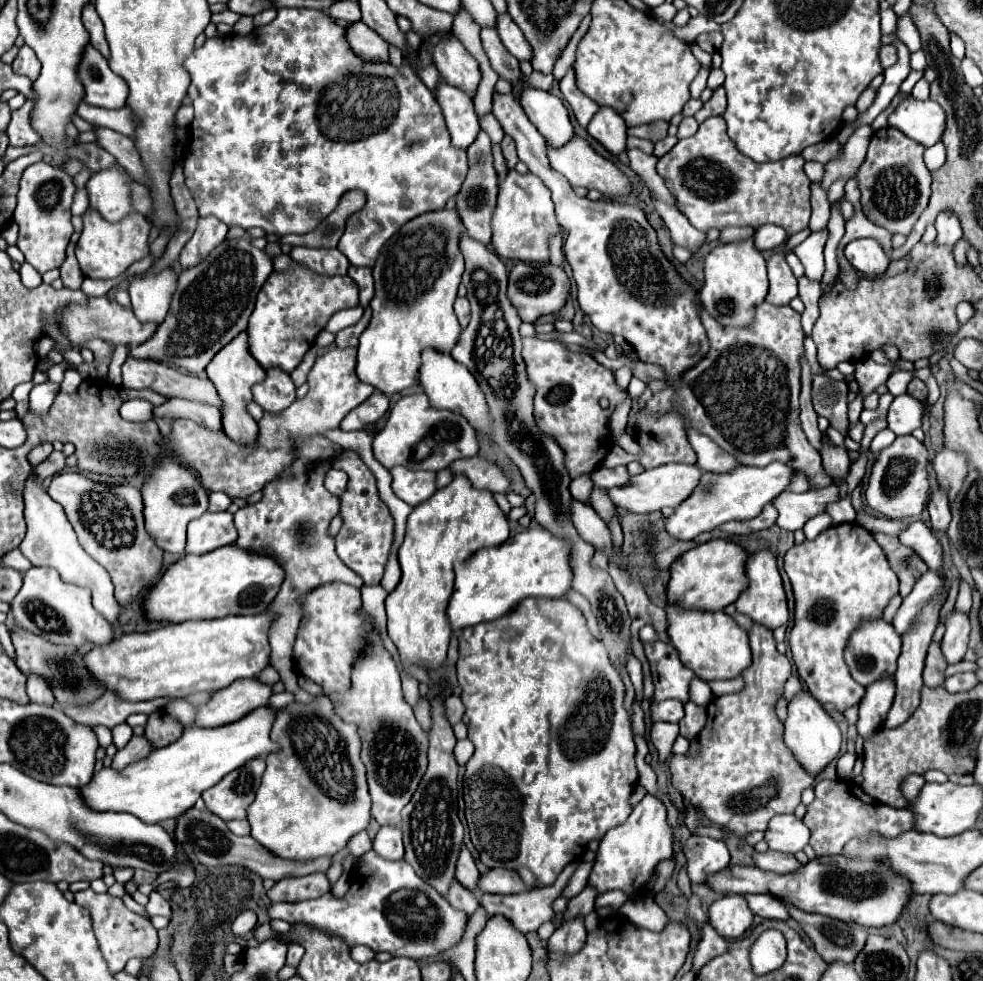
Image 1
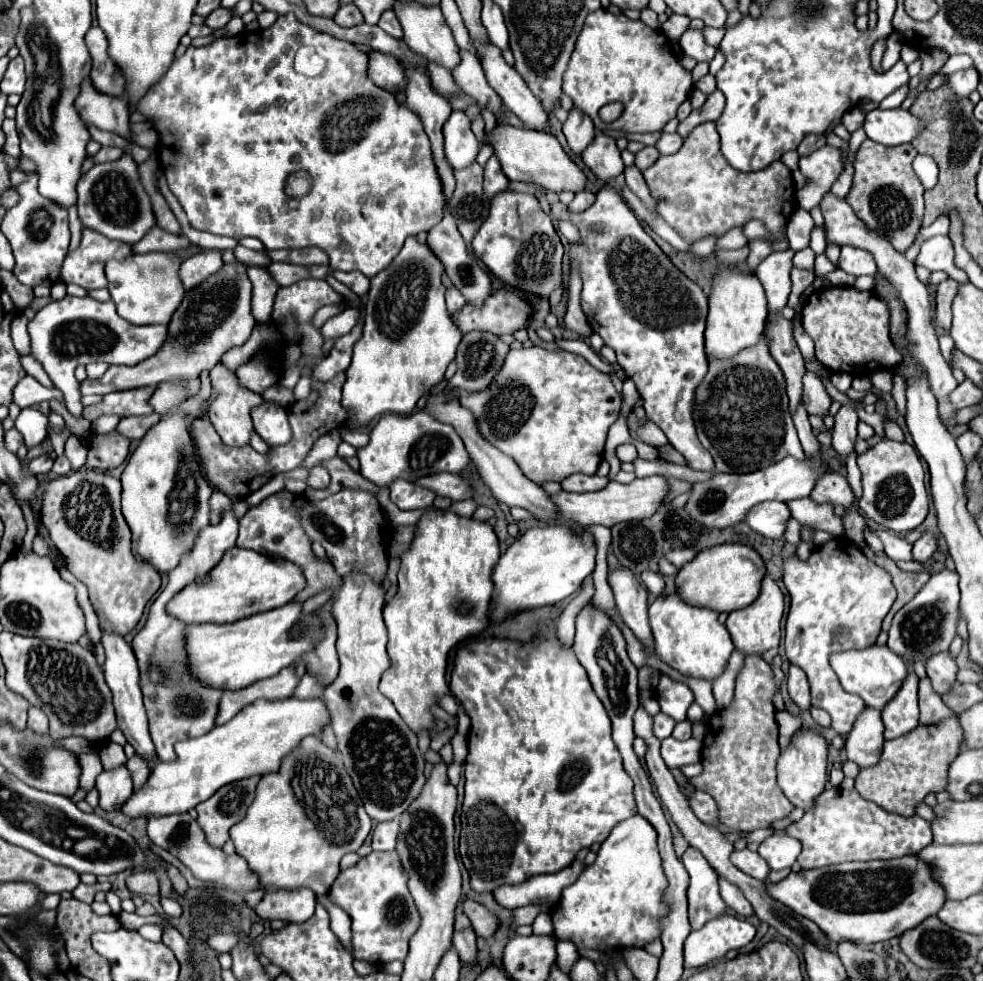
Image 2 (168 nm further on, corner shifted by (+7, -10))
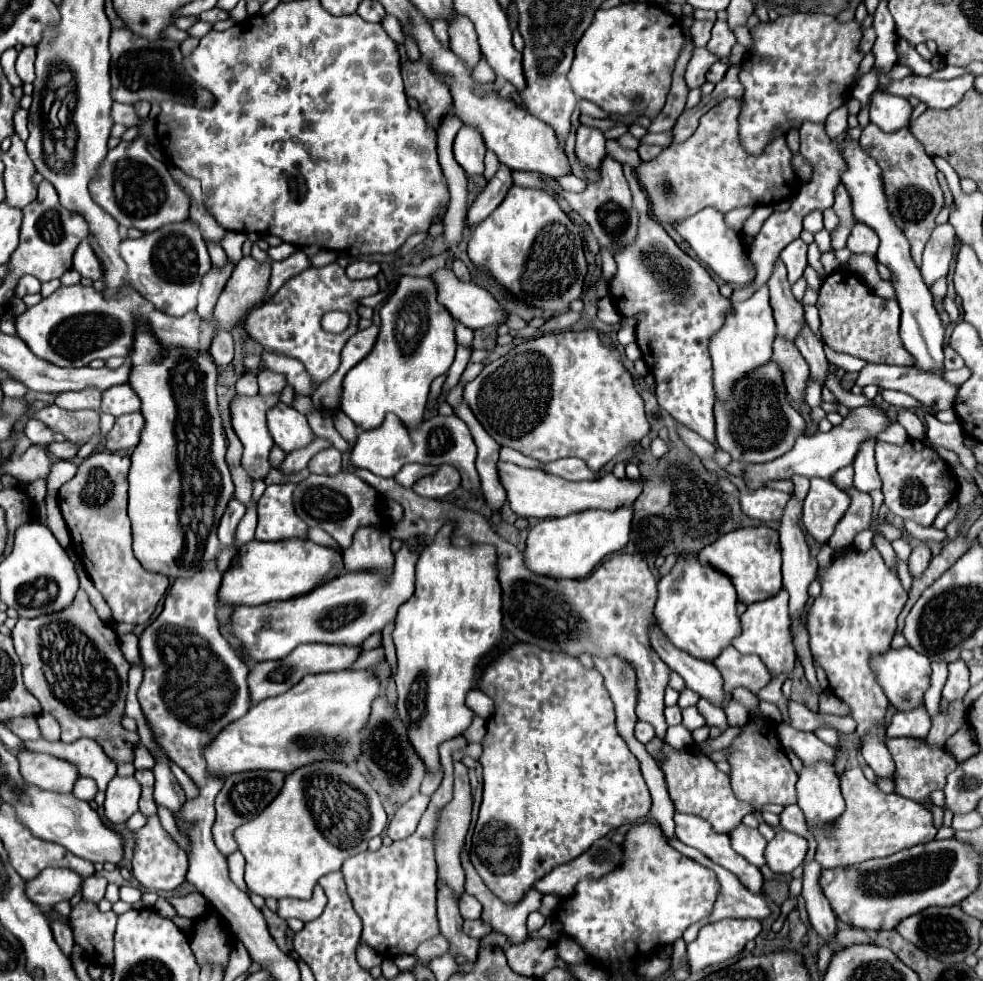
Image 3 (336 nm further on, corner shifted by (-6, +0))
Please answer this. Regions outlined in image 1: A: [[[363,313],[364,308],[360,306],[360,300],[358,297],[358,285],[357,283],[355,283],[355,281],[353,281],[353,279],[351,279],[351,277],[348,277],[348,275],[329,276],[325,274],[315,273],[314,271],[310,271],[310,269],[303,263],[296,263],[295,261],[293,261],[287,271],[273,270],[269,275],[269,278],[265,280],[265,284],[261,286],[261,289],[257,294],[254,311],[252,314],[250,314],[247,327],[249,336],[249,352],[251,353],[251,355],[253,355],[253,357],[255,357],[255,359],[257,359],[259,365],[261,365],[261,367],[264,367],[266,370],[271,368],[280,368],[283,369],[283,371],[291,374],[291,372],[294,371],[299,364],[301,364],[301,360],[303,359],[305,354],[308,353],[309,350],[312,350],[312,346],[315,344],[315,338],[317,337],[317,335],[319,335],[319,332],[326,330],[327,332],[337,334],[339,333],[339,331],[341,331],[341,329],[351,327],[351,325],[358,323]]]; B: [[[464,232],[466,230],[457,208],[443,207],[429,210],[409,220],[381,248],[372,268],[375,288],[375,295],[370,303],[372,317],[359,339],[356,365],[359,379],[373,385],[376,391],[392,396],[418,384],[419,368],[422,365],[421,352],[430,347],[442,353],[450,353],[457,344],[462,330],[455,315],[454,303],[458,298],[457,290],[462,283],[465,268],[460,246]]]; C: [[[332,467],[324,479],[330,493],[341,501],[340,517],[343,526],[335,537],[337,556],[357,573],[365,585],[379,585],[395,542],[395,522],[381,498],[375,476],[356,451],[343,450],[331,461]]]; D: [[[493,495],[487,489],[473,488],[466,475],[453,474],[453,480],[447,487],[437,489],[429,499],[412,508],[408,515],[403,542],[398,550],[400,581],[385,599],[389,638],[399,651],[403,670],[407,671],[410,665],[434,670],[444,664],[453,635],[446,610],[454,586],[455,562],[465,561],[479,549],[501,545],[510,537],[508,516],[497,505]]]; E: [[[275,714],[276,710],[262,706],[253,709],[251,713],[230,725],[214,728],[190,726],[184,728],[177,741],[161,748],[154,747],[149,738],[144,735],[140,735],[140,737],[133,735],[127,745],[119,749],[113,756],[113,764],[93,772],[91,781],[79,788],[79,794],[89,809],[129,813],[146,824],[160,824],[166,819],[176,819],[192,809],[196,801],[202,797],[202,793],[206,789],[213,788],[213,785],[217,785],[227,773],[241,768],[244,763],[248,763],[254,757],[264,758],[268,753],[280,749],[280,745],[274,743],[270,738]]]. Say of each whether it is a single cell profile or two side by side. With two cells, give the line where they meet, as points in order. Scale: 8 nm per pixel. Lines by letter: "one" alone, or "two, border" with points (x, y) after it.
A: two, border (359, 306), (338, 310), (326, 322), (325, 329)
B: one
C: two, border (331, 467), (339, 468), (347, 475), (347, 487), (338, 496)
D: one
E: two, border (155, 747), (147, 756), (130, 762), (122, 768), (110, 767)

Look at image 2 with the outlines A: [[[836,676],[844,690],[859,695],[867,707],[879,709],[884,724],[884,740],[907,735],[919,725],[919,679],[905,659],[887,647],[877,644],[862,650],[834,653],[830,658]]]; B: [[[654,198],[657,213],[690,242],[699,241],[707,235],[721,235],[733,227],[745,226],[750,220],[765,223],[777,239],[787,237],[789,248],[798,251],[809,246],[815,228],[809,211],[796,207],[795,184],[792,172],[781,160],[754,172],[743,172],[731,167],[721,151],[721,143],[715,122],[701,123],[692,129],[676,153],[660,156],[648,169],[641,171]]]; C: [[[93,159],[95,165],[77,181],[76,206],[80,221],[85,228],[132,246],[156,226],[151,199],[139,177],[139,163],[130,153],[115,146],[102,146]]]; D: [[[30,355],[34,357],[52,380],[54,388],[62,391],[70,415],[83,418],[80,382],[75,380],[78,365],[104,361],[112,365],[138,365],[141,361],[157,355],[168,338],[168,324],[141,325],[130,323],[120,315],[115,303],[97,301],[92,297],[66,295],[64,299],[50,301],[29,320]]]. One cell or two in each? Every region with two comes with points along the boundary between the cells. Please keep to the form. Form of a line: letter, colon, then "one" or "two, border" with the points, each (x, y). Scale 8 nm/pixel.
A: two, border (908, 664), (907, 677), (897, 693), (881, 711)
B: two, border (796, 207), (788, 216), (784, 226), (783, 233), (786, 236)
C: two, border (122, 151), (118, 158), (95, 164)
D: one

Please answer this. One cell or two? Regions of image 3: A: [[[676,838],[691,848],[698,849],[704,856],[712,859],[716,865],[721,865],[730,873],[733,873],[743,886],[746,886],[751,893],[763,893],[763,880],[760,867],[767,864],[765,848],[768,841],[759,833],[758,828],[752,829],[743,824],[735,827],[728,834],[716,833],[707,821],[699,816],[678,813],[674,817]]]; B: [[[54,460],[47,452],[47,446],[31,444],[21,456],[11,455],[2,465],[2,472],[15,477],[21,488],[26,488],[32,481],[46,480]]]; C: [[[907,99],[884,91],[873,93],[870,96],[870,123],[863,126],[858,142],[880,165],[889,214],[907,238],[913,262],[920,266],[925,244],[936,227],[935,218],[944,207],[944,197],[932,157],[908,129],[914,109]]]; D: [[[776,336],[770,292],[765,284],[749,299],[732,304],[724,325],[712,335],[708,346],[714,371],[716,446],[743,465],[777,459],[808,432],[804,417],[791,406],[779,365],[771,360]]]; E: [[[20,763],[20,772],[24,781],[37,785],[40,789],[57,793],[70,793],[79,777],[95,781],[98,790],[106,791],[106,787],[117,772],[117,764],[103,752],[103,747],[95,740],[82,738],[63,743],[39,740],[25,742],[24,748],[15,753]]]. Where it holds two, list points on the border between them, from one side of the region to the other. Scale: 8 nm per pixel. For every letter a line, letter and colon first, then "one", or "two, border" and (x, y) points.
A: two, border (728, 833), (731, 846), (748, 862), (759, 868)
B: one
C: two, border (870, 122), (886, 132), (892, 132), (904, 127), (907, 128)
D: two, border (770, 360), (741, 376), (734, 383), (727, 398), (716, 400)
E: two, border (24, 748), (49, 752), (69, 760), (75, 765), (80, 775)

